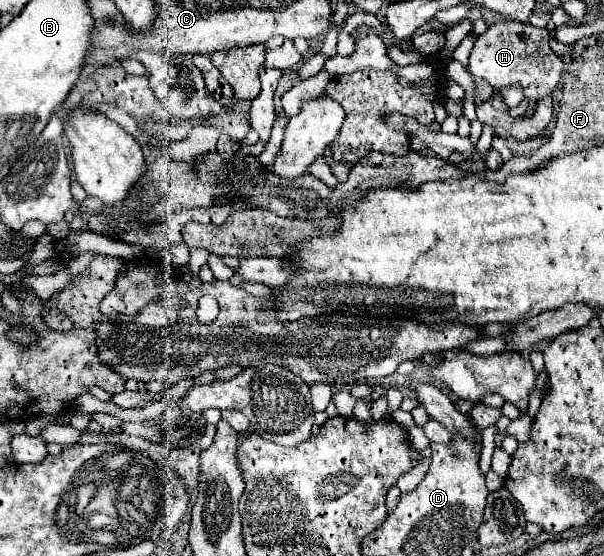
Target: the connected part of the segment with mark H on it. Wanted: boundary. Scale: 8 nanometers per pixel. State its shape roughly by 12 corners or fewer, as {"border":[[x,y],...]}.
{"border":[[495,22],[477,38],[469,74],[493,88],[549,96],[563,60],[547,28]]}

